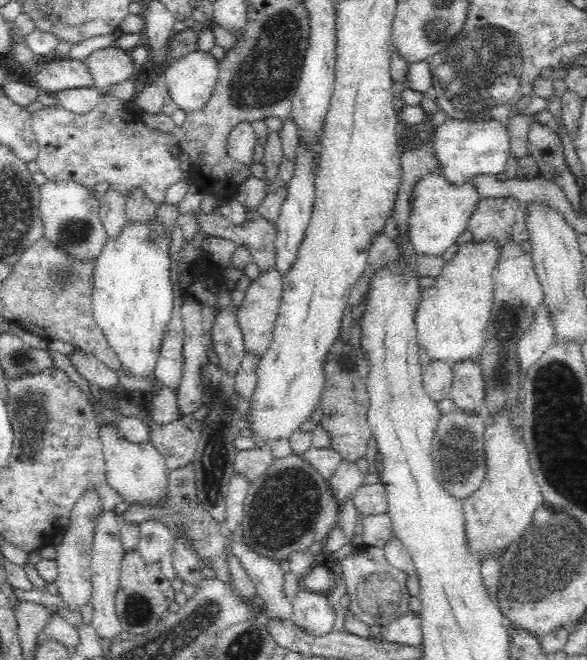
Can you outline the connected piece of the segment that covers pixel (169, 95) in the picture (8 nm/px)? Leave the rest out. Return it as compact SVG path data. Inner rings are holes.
M192 52L184 59L169 62L163 78L166 84L166 102L186 114L201 110L212 97L218 76L218 62L210 52Z

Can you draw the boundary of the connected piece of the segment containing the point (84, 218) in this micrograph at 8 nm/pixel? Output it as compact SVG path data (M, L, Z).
M48 181L40 186L39 194L44 236L50 243L66 249L78 259L97 257L109 239L99 217L98 197L90 194L89 188L82 187L74 181Z

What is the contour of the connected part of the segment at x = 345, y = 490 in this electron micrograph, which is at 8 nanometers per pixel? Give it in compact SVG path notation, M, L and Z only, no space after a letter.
M342 459L327 484L331 495L335 498L338 508L342 509L343 504L352 500L353 492L363 485L364 475L356 463Z

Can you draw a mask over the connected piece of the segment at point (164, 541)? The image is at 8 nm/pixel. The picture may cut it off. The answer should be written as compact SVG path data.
M146 520L138 524L139 540L135 547L146 565L160 563L169 554L173 542L172 531L160 520Z

